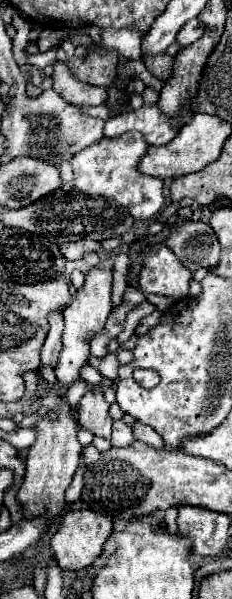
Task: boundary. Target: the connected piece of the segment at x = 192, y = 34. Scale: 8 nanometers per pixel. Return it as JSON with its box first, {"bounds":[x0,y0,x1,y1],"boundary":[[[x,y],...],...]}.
{"bounds":[176,18,204,46],"boundary":[[[192,18],[190,22],[186,22],[186,26],[182,26],[182,30],[178,32],[178,38],[176,38],[176,42],[180,44],[180,46],[190,46],[190,44],[194,44],[198,38],[202,38],[202,34],[204,34],[204,24],[200,22],[200,18]]]}

